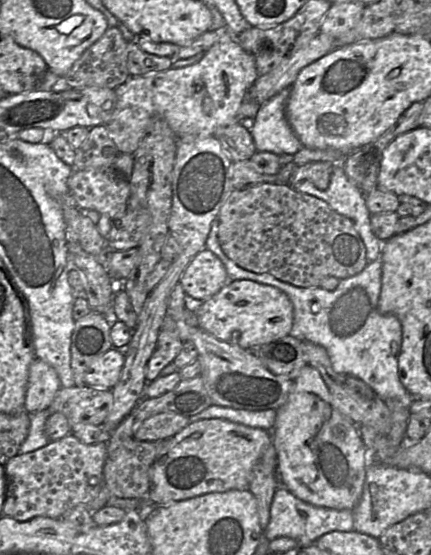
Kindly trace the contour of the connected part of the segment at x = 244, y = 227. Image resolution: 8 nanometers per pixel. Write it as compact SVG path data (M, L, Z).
M261 183L248 189L233 190L219 210L217 236L225 255L239 267L254 273L271 274L276 279L297 287L308 288L320 286L321 281L329 276L336 277L339 280L346 279L359 274L368 264L365 245L356 231L353 222L331 209L326 202L311 195L300 193L288 184Z

